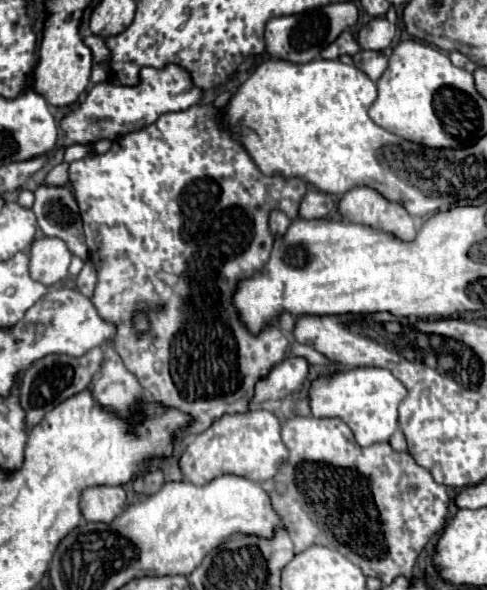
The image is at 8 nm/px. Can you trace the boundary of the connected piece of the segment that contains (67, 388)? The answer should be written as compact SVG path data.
M93 349L83 357L69 357L69 355L47 355L45 359L37 361L29 371L25 371L21 385L19 385L19 403L25 411L25 427L27 431L33 429L45 413L57 407L57 401L65 401L89 387L93 375L97 375L99 365L103 359L103 349Z

